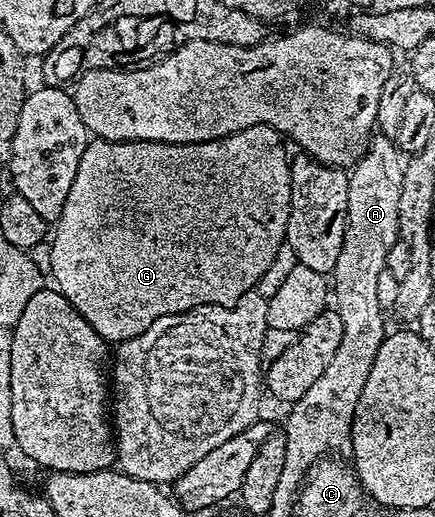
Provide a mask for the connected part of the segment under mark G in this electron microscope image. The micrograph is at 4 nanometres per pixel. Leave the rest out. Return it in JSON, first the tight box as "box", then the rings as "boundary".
{"box":[48,126,292,344],"boundary":[[[251,126],[225,138],[190,144],[89,141],[86,152],[82,152],[70,196],[66,196],[62,216],[54,223],[50,234],[52,251],[48,254],[48,266],[52,269],[51,281],[52,278],[56,281],[53,282],[55,289],[70,300],[82,320],[86,320],[86,324],[90,324],[90,328],[94,328],[94,332],[109,344],[119,344],[146,332],[146,328],[150,328],[154,320],[162,320],[162,316],[184,314],[195,306],[233,306],[239,298],[255,291],[258,280],[262,280],[266,268],[270,268],[274,256],[278,256],[278,248],[285,245],[288,237],[292,163],[284,142],[285,139],[273,126]]]}

